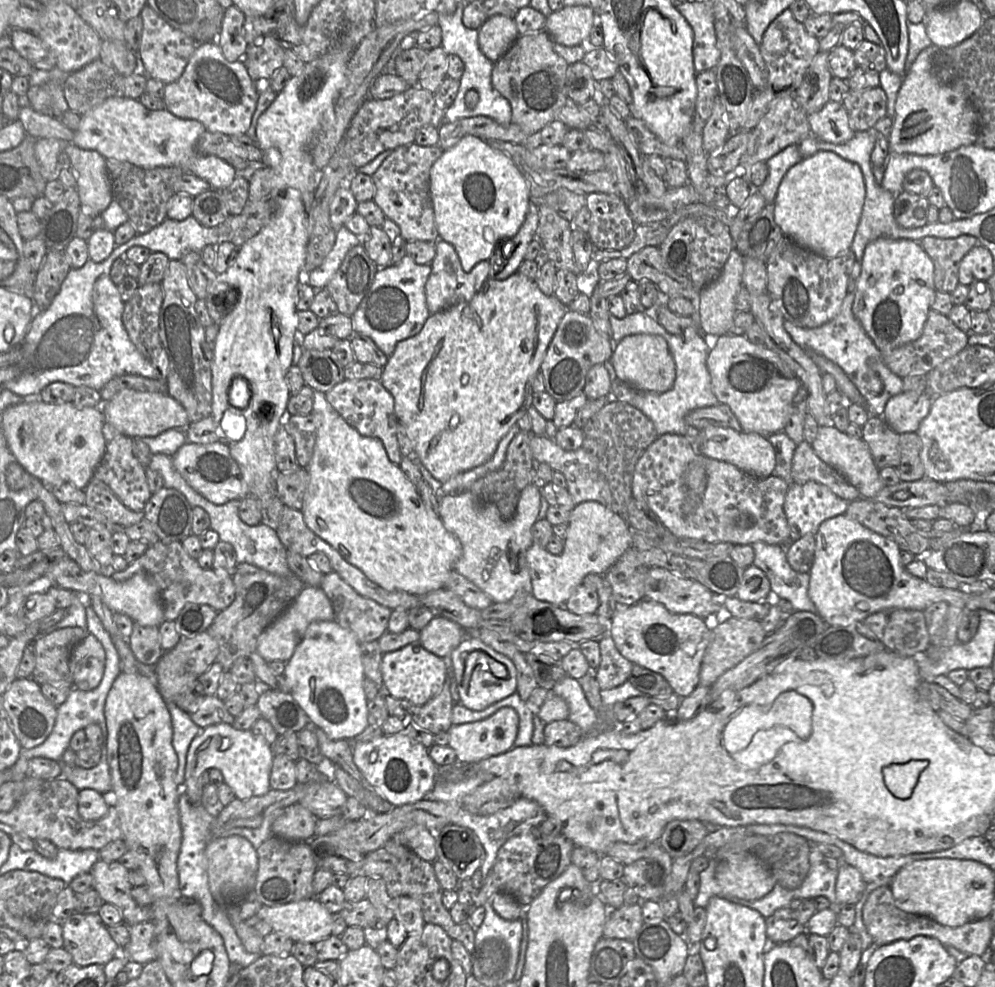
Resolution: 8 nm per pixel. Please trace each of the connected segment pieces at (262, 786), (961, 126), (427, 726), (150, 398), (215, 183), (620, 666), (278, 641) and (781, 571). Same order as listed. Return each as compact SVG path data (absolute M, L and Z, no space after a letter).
M226 723L209 725L200 729L189 745L182 791L193 805L201 805L204 787L201 774L210 768L217 768L222 773L224 783L230 786L236 798L246 800L262 796L271 789L269 778L273 757L270 745L251 730L238 730Z
M930 45L929 47L923 49L918 56L916 57L915 61L911 65L910 69L907 71L905 76L903 77L902 85L899 89L898 96L896 99L895 104L895 113L893 117L893 126L888 137L888 147L889 152L891 153L898 153L898 154L917 154L917 155L938 155L943 154L955 149L958 149L962 146L973 145L978 136L979 130L979 119L978 114L973 107L972 103L970 102L968 96L965 92L958 92L952 88L952 86L948 83L943 82L939 77L939 71L935 66L935 57L936 54L939 52L940 49L947 49L947 48L937 48L934 45Z
M450 671L441 691L423 705L414 705L408 700L401 700L385 695L388 713L433 735L447 732L452 726L454 702L450 692Z
M122 389L110 400L102 401L101 409L107 423L131 438L157 436L171 428L184 430L190 424L185 408L167 392Z
M110 97L81 115L71 143L81 149L95 150L106 159L129 162L144 169L180 167L184 173L207 181L213 189L226 188L237 176L237 171L218 156L197 151L197 141L205 131L205 126L198 120L177 117L165 108L150 110L138 99Z
M608 634L598 639L600 664L593 671L600 690L611 689L628 680L633 663L623 657Z
M305 586L295 600L261 633L256 651L266 660L288 661L303 639L307 627L314 621L333 621L331 601L319 586Z
M765 542L752 544L753 564L764 571L770 581L773 598L788 600L794 611L817 614L817 608L808 596L809 573L795 571L788 563L784 546Z

